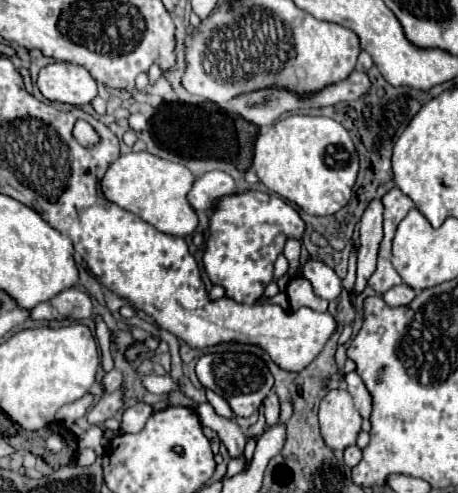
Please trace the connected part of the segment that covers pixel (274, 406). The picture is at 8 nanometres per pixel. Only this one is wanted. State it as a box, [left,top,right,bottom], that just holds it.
[263,393,279,425]

